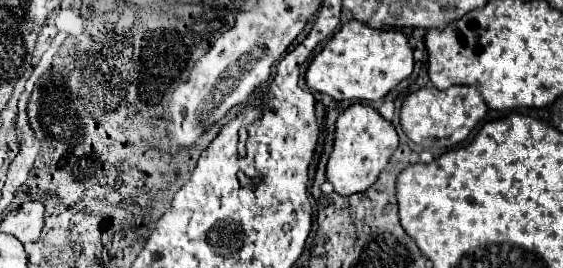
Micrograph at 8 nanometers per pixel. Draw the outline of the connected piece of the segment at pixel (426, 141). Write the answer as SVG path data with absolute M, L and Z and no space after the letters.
M425 86L403 100L401 128L409 140L427 150L453 148L471 134L471 130L485 118L485 114L487 114L487 104L475 86L451 86L447 90Z

